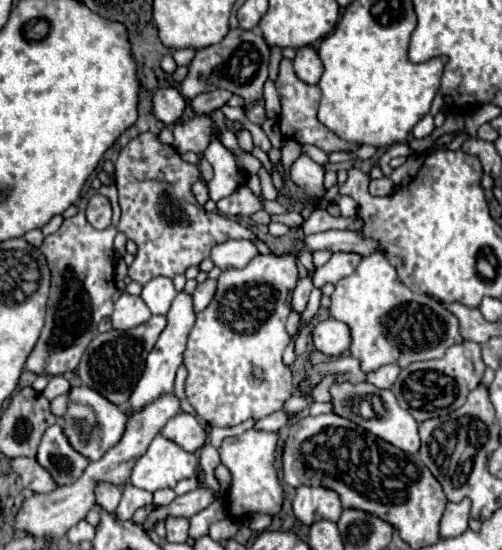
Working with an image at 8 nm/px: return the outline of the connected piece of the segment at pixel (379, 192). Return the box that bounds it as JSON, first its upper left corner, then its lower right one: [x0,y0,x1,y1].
[369,176,395,196]

